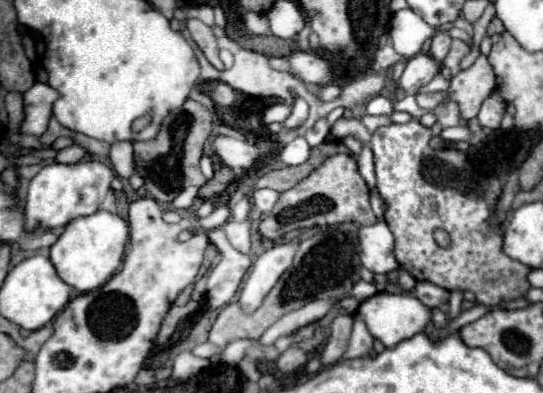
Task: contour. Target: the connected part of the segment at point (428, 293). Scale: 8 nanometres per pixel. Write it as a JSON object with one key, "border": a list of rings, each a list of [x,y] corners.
{"border":[[[426,281],[418,283],[418,293],[414,293],[424,305],[428,307],[440,307],[442,303],[448,301],[448,291],[446,289],[440,289],[440,287],[434,287]]]}

